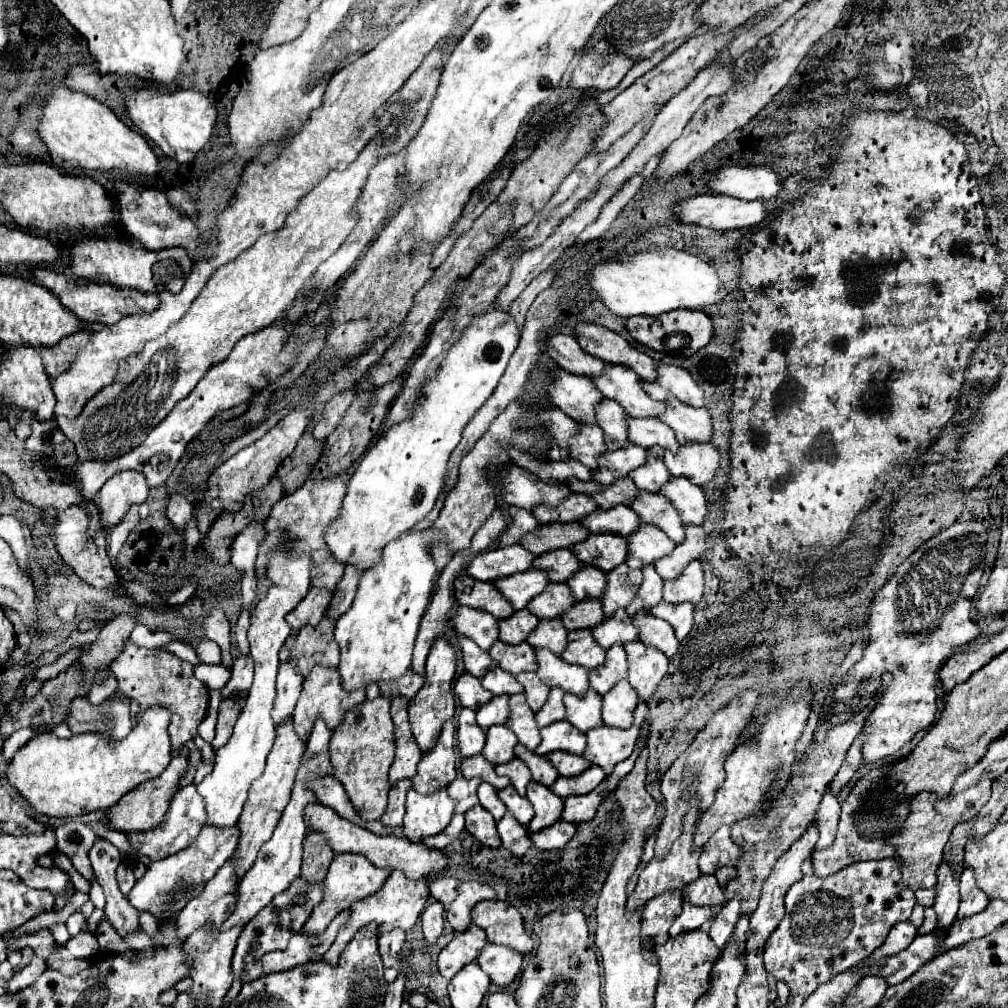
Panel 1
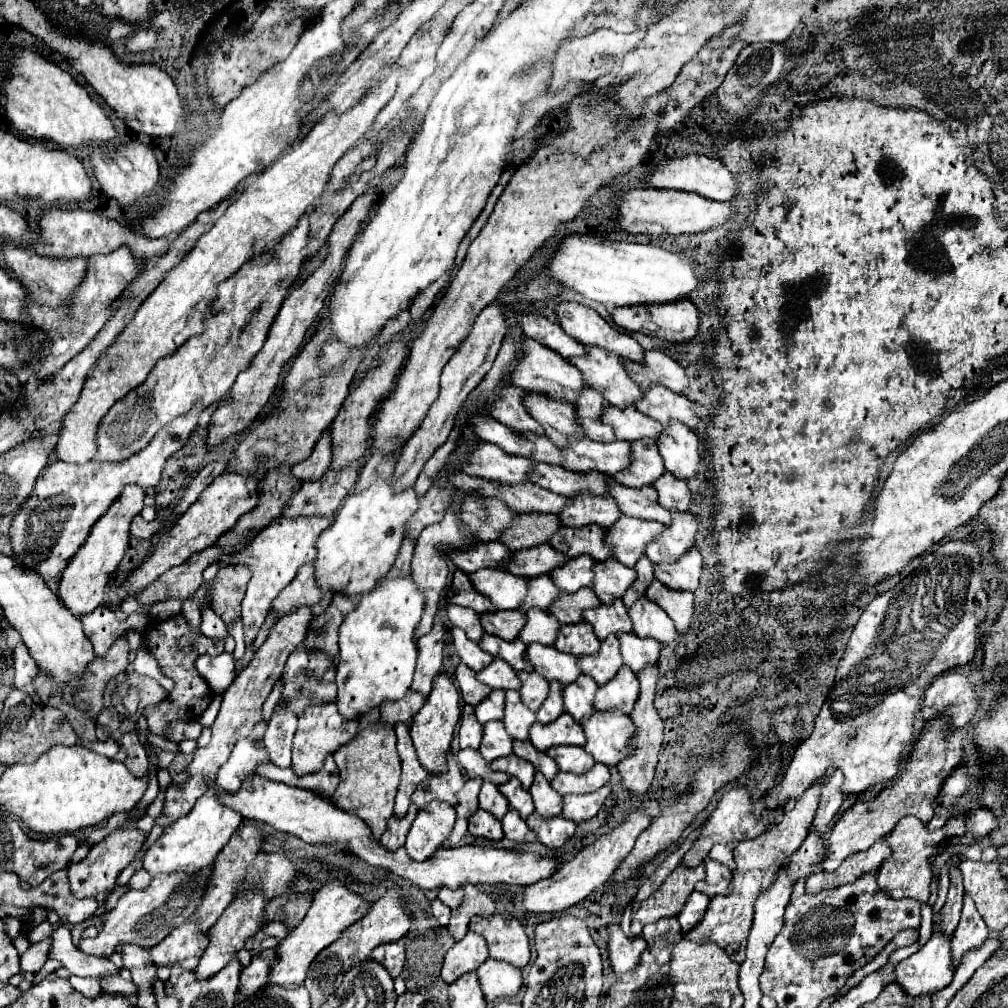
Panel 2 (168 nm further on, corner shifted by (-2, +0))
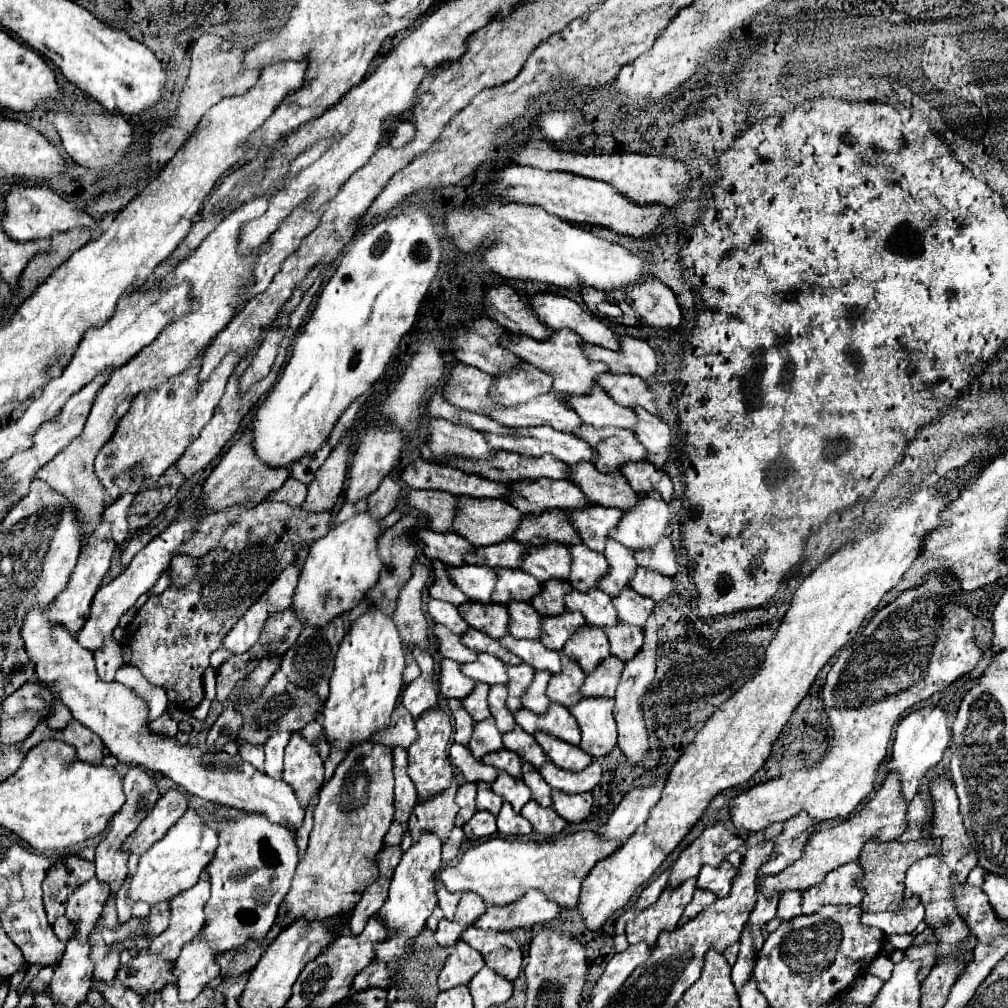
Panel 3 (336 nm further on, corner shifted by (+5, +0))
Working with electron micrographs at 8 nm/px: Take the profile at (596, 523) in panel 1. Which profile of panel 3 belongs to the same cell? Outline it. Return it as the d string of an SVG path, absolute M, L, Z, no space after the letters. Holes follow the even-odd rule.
M533 481L533 485L509 485L513 497L509 503L521 513L541 513L551 507L579 509L587 499L571 481Z

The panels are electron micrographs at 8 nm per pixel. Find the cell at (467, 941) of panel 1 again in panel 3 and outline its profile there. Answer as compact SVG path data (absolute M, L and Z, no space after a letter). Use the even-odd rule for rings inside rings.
M457 941L453 953L447 957L445 967L439 973L439 989L449 991L457 985L467 985L483 969L483 965L483 957L473 951L471 945L465 945L465 941Z

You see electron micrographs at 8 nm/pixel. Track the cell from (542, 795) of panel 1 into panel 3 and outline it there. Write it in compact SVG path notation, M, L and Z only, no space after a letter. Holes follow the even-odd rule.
M523 763L521 775L523 775L523 781L527 783L527 787L531 789L533 799L541 807L551 807L551 787L545 783L545 779L541 777L541 773L537 769L533 769L533 765Z

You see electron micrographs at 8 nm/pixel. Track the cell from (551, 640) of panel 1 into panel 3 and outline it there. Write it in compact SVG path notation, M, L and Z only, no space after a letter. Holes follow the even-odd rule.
M513 601L509 609L509 633L517 639L539 639L541 615L525 601Z

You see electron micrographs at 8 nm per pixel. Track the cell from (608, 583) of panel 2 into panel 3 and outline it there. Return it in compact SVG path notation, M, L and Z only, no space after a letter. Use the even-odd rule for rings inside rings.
M569 545L573 557L573 569L569 573L569 583L577 591L587 591L597 587L599 581L607 575L607 559L603 553L591 551L585 545Z

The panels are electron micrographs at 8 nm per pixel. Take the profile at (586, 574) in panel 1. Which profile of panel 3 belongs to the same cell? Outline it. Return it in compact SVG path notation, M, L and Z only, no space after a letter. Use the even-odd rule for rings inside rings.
M541 545L541 549L529 549L529 557L525 557L525 565L521 571L537 577L537 581L545 581L551 577L569 577L571 555L565 545Z

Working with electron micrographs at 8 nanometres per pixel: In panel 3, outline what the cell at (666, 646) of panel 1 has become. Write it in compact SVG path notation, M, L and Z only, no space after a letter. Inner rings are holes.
M629 587L625 589L625 593L621 593L621 597L613 597L613 607L617 609L621 623L643 627L647 617L653 613L655 601L641 597L637 591Z

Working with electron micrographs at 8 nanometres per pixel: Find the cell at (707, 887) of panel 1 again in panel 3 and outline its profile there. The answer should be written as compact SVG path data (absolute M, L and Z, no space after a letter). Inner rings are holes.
M725 861L717 869L705 865L705 867L701 867L701 873L697 877L697 887L713 891L717 897L727 897L735 875L737 875L737 869L729 861Z

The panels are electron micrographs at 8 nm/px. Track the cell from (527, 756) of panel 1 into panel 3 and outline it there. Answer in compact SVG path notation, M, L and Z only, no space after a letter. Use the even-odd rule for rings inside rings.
M519 725L513 731L503 735L503 747L517 753L523 761L527 761L535 767L541 767L541 763L547 759L543 749L537 745L535 737L531 733L525 733Z

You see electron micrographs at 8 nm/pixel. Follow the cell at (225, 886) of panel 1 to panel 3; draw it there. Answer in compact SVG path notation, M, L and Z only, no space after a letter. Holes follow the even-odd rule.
M141 953L139 957L131 959L127 965L121 965L117 979L135 993L159 993L165 985L175 983L173 965L163 961L159 955Z

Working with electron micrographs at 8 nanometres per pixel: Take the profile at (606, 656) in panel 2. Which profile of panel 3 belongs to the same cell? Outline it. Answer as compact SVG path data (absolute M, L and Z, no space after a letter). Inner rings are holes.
M583 625L563 647L569 657L575 657L585 673L591 673L605 657L609 657L609 641L601 629Z

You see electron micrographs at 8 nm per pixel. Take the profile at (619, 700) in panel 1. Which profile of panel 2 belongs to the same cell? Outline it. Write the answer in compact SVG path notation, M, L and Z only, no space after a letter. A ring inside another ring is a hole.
M626 665L620 669L620 673L602 685L594 699L596 711L620 711L624 715L630 715L636 699L638 699L638 679Z

